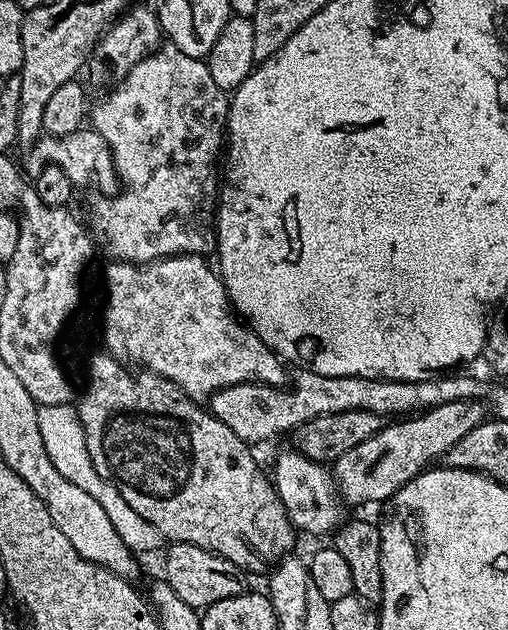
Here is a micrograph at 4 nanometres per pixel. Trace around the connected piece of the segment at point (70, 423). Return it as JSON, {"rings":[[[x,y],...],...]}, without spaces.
{"rings":[[[72,403],[59,406],[42,404],[37,409],[37,417],[39,418],[39,434],[43,434],[43,446],[47,446],[51,466],[55,466],[55,470],[59,470],[59,474],[63,474],[67,482],[80,486],[86,494],[91,494],[91,498],[95,498],[95,502],[99,502],[99,506],[103,506],[107,518],[111,518],[111,526],[134,554],[153,552],[157,547],[160,549],[163,538],[159,530],[155,530],[155,526],[151,526],[147,518],[139,518],[139,514],[135,514],[135,510],[127,506],[123,494],[119,494],[119,490],[115,490],[115,486],[103,479],[99,470],[95,470],[95,462],[91,462],[91,454],[87,450],[87,438],[83,434],[83,426],[77,417],[76,407]]]}

